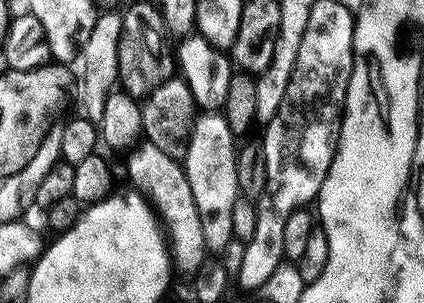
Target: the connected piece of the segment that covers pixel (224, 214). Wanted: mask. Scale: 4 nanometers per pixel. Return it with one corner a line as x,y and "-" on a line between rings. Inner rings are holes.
220,114
199,115
186,142
184,167
188,186
192,186
192,198
196,198
196,211
200,214
200,226
204,229
204,242
214,254
221,253
222,248
234,240
232,206
236,206
240,198
236,182
237,157
236,137
225,118

